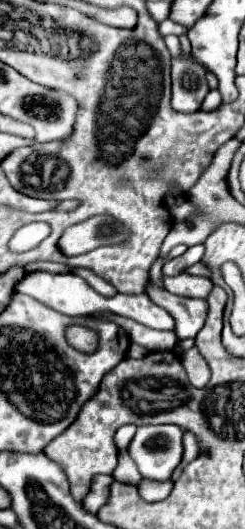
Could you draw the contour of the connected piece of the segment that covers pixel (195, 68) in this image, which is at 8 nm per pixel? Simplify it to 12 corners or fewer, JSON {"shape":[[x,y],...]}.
{"shape":[[181,37],[173,59],[173,99],[179,113],[201,109],[209,85],[205,67],[191,61],[191,45]]}

